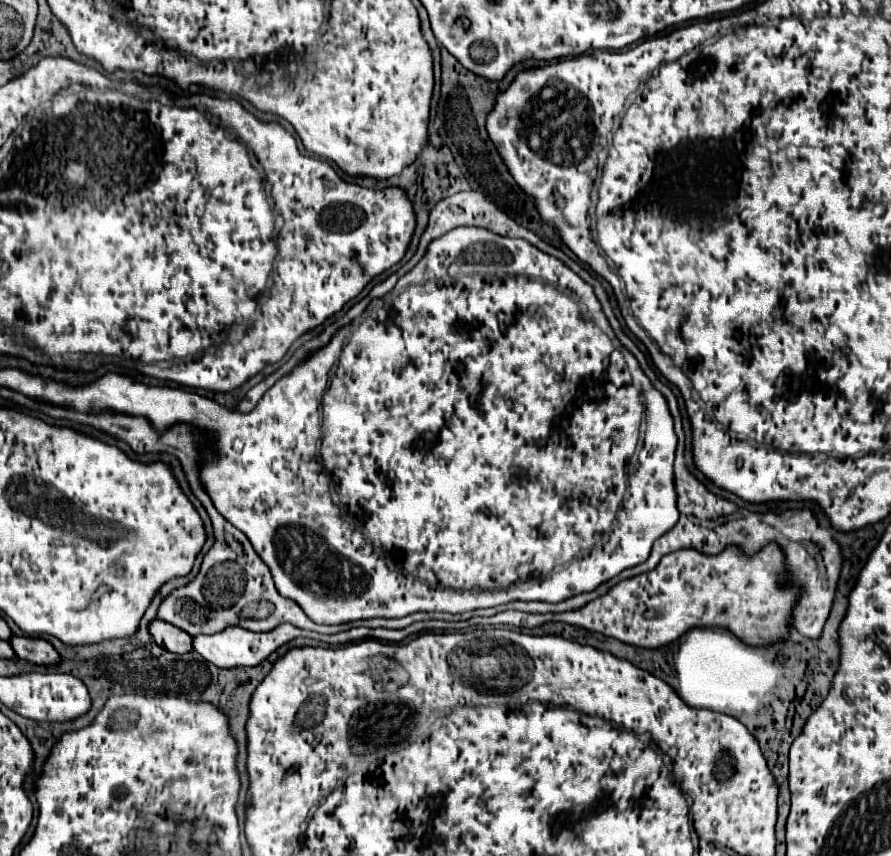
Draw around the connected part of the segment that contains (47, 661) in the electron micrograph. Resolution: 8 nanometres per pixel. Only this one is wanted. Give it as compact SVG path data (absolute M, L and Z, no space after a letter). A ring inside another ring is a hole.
M13 635L9 639L9 645L13 647L13 651L19 659L25 659L25 661L31 661L37 665L53 665L59 661L59 653L53 649L53 645L39 637L35 639L35 637Z

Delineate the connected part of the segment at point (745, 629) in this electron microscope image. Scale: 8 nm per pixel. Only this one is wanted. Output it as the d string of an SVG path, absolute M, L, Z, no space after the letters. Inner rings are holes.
M767 545L767 549L759 551L751 559L745 557L737 547L727 547L725 553L719 555L699 555L697 551L675 551L661 559L661 563L649 571L641 573L637 577L623 579L615 587L611 587L603 597L593 599L587 603L587 607L567 611L567 613L523 613L523 611L503 611L493 617L479 617L479 625L513 625L515 627L537 627L547 621L563 621L569 625L579 625L589 631L597 631L609 637L615 637L623 643L631 643L637 647L661 647L671 641L675 641L679 635L683 635L687 629L693 627L727 627L733 633L739 635L739 639L747 639L747 643L771 643L781 637L787 637L787 623L789 623L789 611L795 605L797 593L793 589L779 587L779 579L783 577L783 555L779 553L777 545ZM657 609L657 617L647 619L645 611Z

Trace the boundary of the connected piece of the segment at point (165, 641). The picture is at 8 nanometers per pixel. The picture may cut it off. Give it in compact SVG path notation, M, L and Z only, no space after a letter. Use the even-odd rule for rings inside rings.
M153 619L149 623L149 633L159 647L163 647L171 653L189 653L193 649L191 635L187 635L185 631L181 631L177 627L171 627L171 623L163 623L161 619Z

